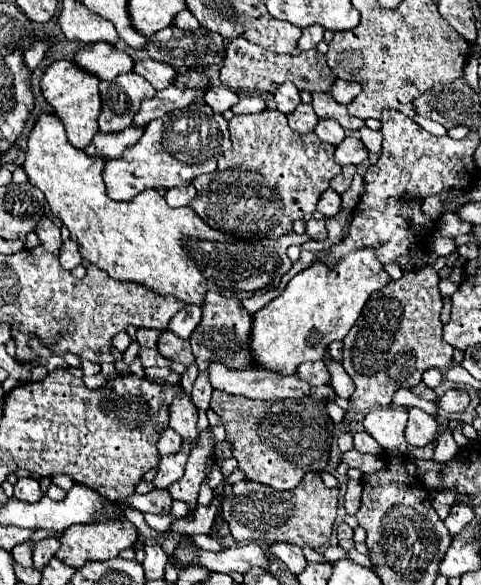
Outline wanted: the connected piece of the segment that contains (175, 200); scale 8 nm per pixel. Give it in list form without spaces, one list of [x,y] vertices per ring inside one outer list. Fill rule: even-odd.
[[[186,186],[186,188],[170,188],[166,192],[166,202],[172,206],[172,208],[180,208],[180,206],[188,206],[192,202],[192,198],[196,196],[196,190],[194,186]]]

